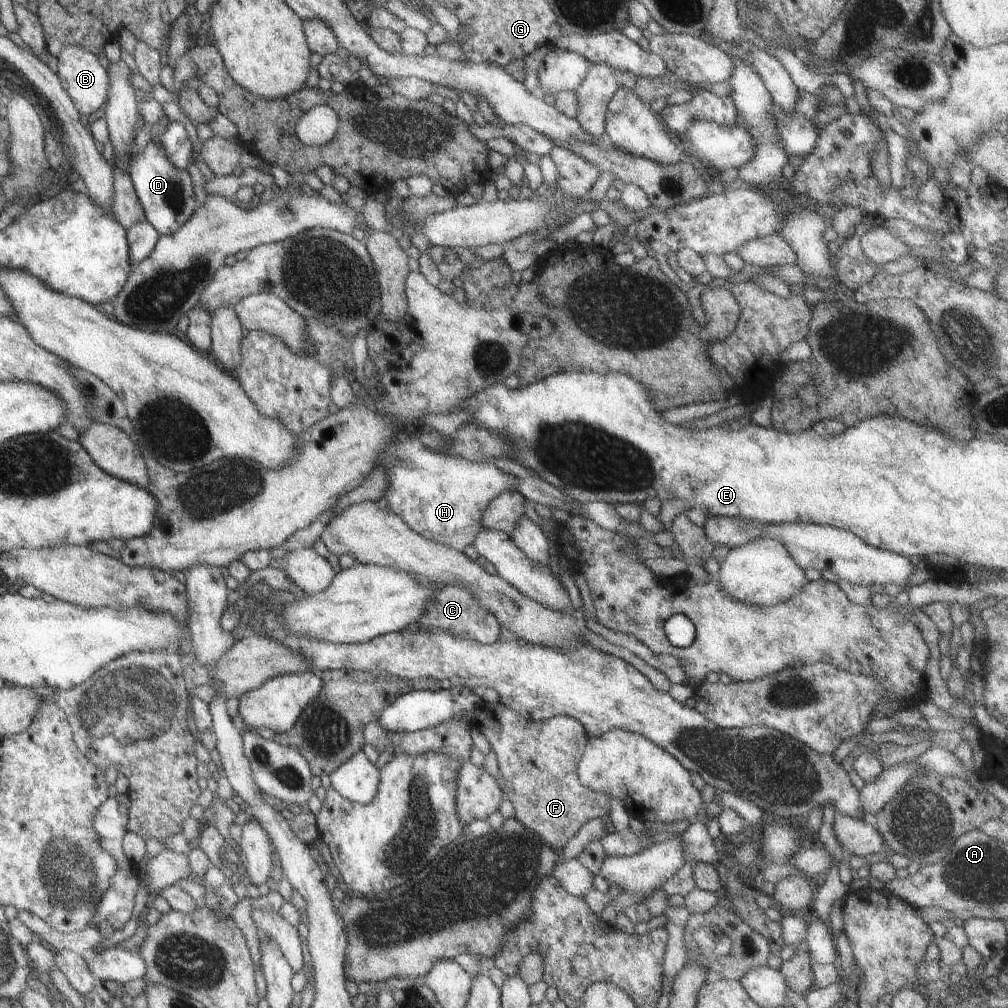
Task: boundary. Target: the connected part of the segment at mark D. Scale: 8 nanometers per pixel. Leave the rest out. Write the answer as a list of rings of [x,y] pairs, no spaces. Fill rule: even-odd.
[[[152,136],[144,147],[136,145],[130,152],[130,162],[126,166],[129,177],[134,184],[134,190],[138,194],[138,200],[144,210],[144,216],[162,236],[168,236],[176,232],[180,226],[184,226],[194,210],[198,210],[194,195],[194,187],[191,184],[190,173],[186,169],[178,170],[170,158],[166,156],[160,137]]]

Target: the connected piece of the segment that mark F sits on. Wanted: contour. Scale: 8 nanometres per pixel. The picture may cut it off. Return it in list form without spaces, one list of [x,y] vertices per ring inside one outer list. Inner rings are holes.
[[[500,701],[485,703],[478,706],[474,714],[466,714],[466,718],[450,718],[450,722],[442,722],[440,726],[386,736],[386,740],[408,756],[438,752],[462,765],[470,760],[474,743],[488,744],[496,754],[504,796],[515,810],[513,817],[526,826],[526,830],[534,832],[542,844],[550,844],[552,850],[561,850],[588,820],[608,816],[612,811],[610,796],[590,790],[579,781],[577,766],[588,739],[584,726],[575,718],[560,715],[534,722],[522,718]]]

